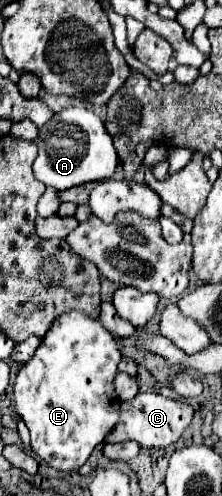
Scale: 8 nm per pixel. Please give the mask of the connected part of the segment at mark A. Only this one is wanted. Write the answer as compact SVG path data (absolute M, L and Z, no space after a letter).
M82 107L56 113L44 127L40 127L36 145L38 157L32 165L34 177L46 187L54 187L58 191L90 181L108 181L118 165L118 153L114 149L112 137L104 129L104 123L92 111Z

